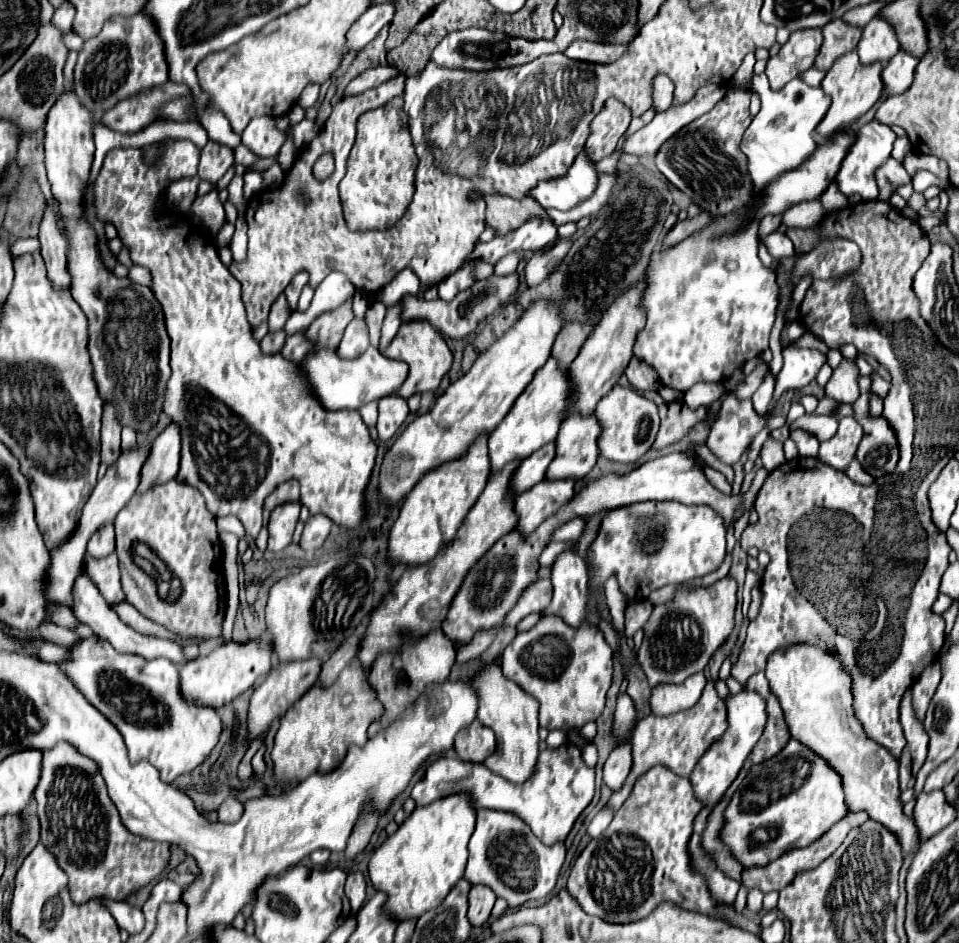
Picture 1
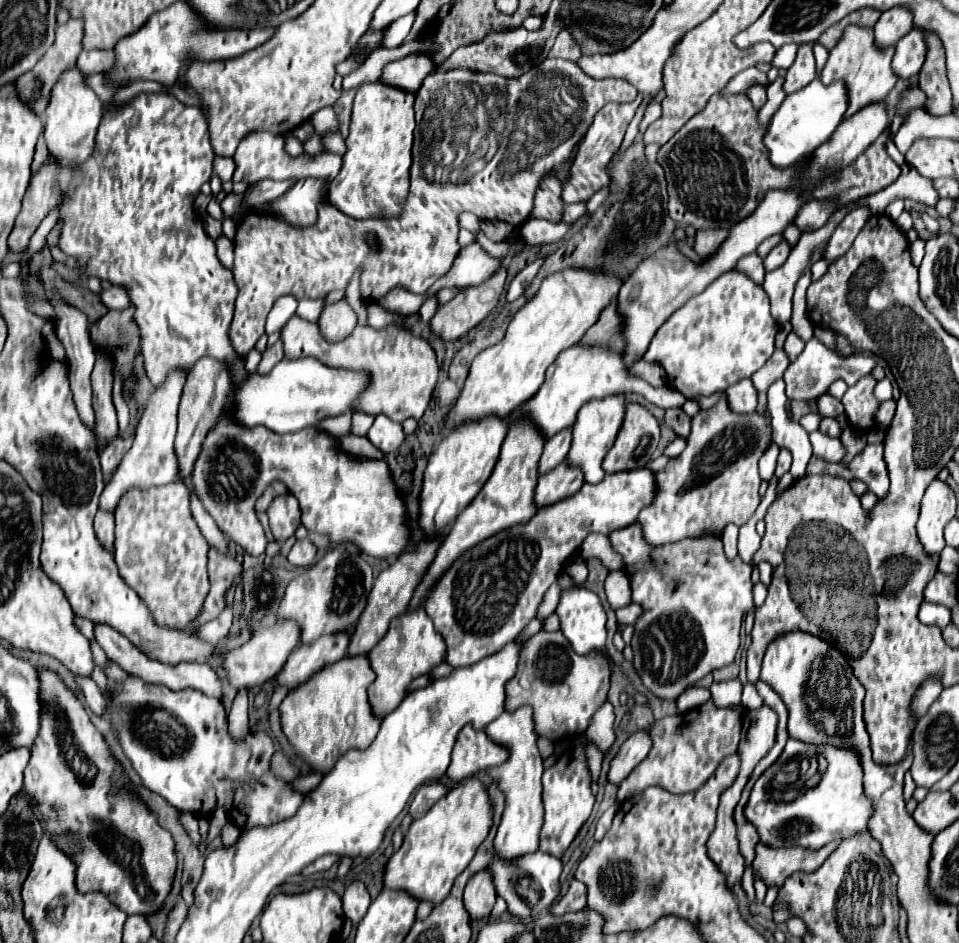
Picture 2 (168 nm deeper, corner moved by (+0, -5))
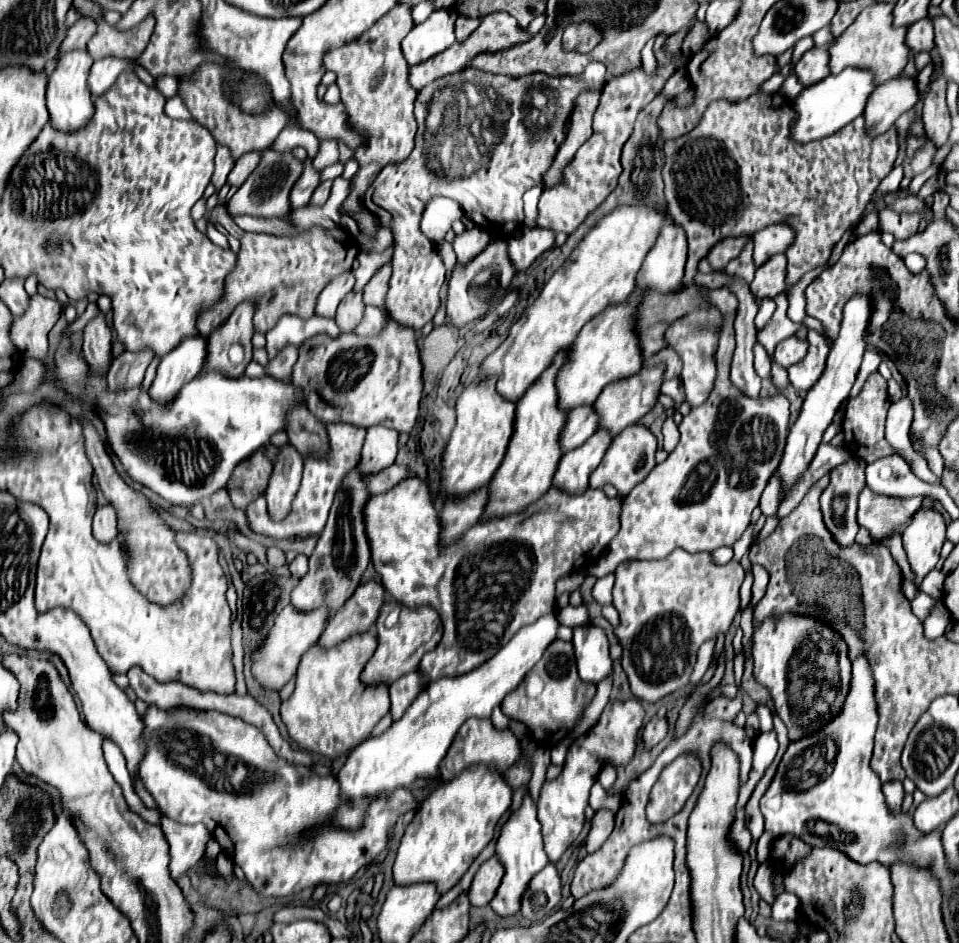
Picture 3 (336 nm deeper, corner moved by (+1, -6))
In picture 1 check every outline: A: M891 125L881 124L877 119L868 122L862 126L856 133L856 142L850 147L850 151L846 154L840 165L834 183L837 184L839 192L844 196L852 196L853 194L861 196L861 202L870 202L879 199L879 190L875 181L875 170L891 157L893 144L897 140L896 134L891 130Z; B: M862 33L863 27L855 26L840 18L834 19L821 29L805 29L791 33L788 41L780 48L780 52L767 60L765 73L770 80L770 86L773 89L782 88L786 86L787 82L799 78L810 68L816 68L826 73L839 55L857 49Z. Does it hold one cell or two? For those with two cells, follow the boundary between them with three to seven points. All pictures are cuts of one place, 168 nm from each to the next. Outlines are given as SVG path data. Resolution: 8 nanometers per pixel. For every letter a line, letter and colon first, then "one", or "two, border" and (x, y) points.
A: one
B: two, border (821, 29), (822, 41), (812, 64), (813, 67)

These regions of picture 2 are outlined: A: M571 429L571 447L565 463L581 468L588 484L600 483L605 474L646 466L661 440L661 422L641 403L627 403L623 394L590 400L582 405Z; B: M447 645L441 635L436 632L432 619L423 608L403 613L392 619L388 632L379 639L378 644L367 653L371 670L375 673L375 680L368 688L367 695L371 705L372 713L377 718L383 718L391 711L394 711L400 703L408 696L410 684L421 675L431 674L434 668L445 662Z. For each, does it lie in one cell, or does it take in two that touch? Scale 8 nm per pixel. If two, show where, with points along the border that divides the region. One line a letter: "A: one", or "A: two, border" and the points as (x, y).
A: two, border (627, 403), (624, 418), (613, 443), (601, 460), (601, 467), (605, 473)
B: one

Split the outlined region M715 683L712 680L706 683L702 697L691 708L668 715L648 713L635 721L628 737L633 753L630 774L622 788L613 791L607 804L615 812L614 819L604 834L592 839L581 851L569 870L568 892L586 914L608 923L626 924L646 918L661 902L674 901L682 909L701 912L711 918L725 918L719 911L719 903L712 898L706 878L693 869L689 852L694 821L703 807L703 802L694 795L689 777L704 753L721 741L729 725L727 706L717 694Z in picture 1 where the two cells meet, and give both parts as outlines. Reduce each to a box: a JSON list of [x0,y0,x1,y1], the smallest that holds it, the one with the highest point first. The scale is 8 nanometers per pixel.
[[607,680,729,812],[567,766,725,924]]

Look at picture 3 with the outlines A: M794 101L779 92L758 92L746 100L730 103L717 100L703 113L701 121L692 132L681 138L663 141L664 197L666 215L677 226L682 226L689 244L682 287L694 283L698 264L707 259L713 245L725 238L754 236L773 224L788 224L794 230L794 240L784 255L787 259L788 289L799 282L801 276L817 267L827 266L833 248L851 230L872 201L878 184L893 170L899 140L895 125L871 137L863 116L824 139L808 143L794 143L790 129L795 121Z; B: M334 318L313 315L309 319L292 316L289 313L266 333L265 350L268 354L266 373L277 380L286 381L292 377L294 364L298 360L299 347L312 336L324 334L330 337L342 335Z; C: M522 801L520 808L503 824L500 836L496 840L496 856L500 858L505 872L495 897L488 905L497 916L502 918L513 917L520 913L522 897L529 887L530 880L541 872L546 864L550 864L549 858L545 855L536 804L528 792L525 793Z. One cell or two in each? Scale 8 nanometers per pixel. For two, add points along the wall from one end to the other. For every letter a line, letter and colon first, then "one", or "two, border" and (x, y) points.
A: one
B: two, border (298, 347), (286, 344), (269, 361)
C: one

